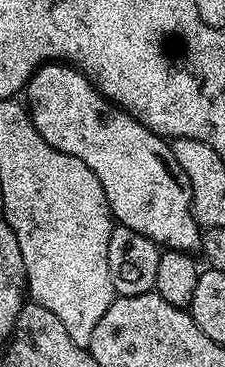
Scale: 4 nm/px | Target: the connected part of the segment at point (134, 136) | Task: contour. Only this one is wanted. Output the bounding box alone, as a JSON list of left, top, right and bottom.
[23,63,202,253]

